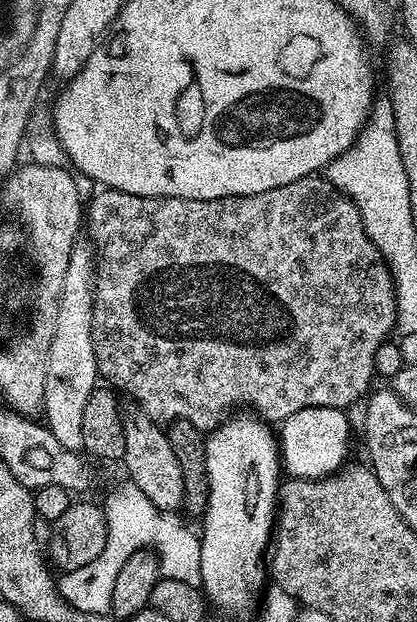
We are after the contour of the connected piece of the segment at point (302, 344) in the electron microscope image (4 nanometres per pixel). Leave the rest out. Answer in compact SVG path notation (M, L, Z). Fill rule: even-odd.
M312 175L302 177L293 183L285 183L285 187L273 187L269 191L261 191L257 195L248 197L222 197L221 199L181 199L180 197L142 197L141 195L129 195L125 191L108 189L106 187L98 190L96 195L85 209L85 221L91 225L91 237L89 241L93 249L95 259L95 287L93 290L93 343L95 344L95 362L99 368L99 376L108 386L114 387L120 394L128 393L130 400L139 406L139 410L149 419L160 423L170 423L172 421L188 421L193 423L193 427L204 431L219 428L228 417L232 416L233 411L239 411L242 405L252 405L254 412L262 420L268 423L281 423L293 411L305 411L305 407L333 407L334 409L346 410L348 407L368 396L372 388L371 377L376 376L373 355L377 355L377 347L381 347L383 341L392 336L395 329L395 284L391 278L391 272L387 266L387 261L377 251L373 239L365 231L361 223L361 215L356 205L334 185L328 181L326 176Z

